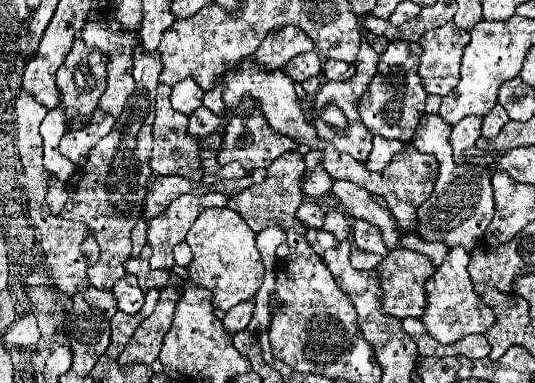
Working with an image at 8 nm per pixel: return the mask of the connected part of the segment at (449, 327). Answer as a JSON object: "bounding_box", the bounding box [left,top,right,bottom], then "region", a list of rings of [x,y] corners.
{"bounding_box":[420,246,496,344],"region":[[[464,246],[450,248],[446,260],[438,268],[438,272],[432,276],[432,282],[426,284],[428,308],[420,320],[424,322],[428,332],[442,344],[452,344],[468,334],[486,334],[486,330],[496,322],[492,308],[486,306],[472,292],[472,282],[470,282],[468,270],[466,270],[468,260],[470,260],[470,254]]]}

